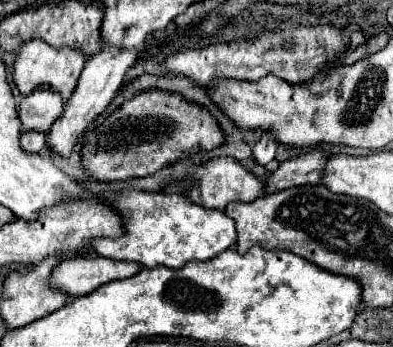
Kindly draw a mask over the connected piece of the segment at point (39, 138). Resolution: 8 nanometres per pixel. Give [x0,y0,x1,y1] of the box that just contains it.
[21,132,45,152]

